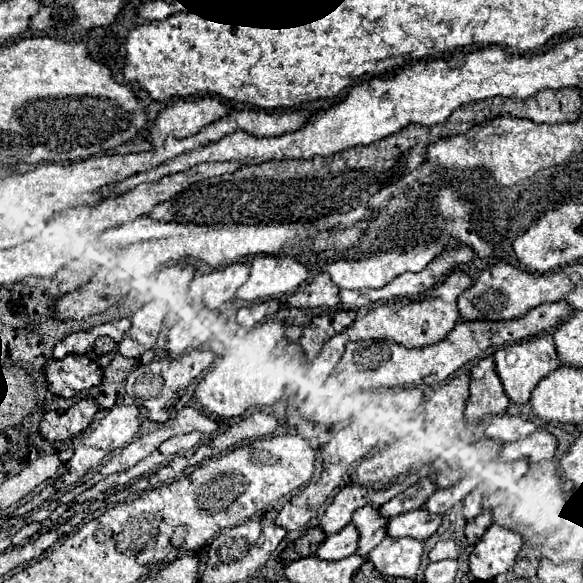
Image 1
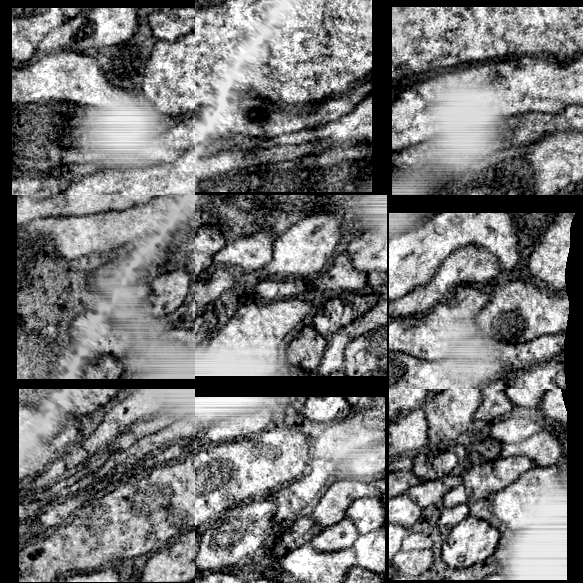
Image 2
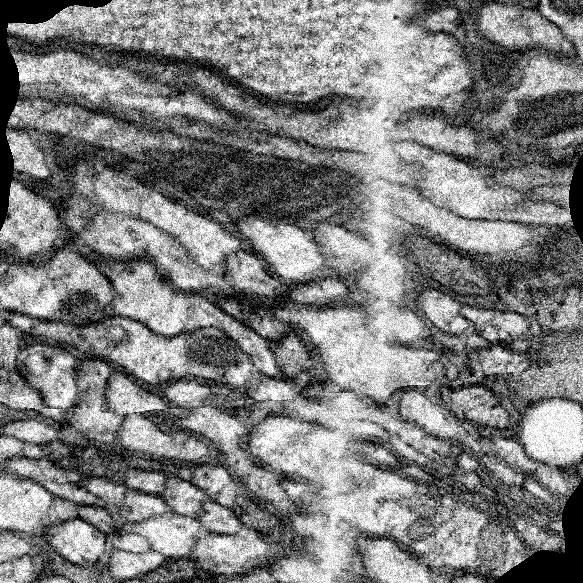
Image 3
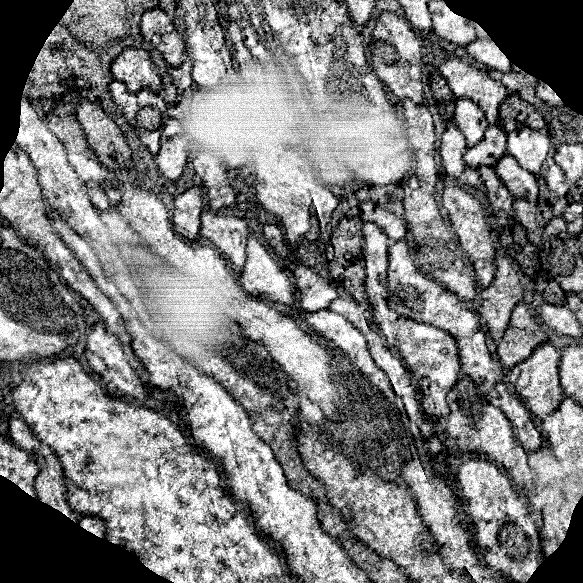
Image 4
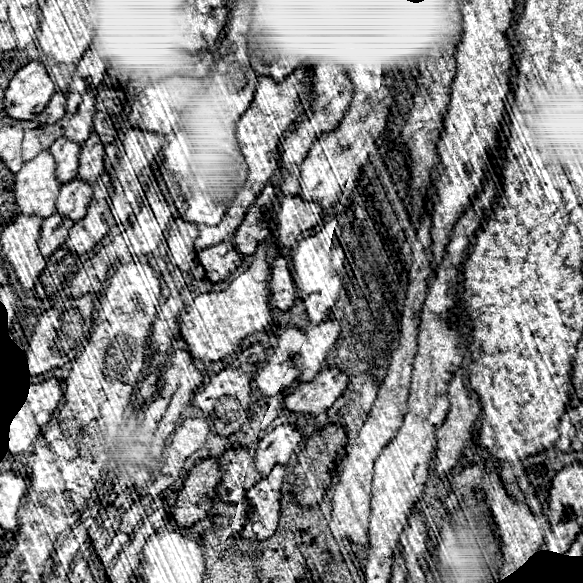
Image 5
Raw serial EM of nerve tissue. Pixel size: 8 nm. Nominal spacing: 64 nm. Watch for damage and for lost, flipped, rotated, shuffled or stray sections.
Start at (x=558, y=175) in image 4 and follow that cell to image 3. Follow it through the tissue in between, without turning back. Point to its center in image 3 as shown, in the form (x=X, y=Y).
(x=130, y=543)

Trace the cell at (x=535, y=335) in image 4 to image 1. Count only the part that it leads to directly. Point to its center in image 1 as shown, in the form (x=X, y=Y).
(x=487, y=396)

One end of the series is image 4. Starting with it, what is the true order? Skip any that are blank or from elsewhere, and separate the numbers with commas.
4, 1, 2, 5, 3

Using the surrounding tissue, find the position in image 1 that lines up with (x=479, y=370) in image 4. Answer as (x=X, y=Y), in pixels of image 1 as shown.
(x=467, y=341)

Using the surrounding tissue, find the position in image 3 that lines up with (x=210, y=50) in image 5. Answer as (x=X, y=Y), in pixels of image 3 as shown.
(x=86, y=362)

